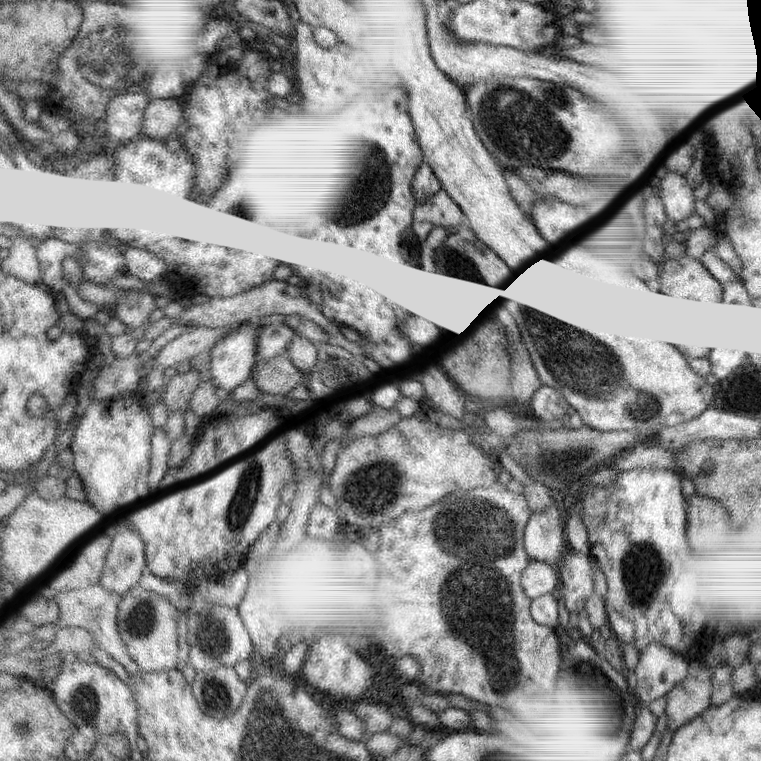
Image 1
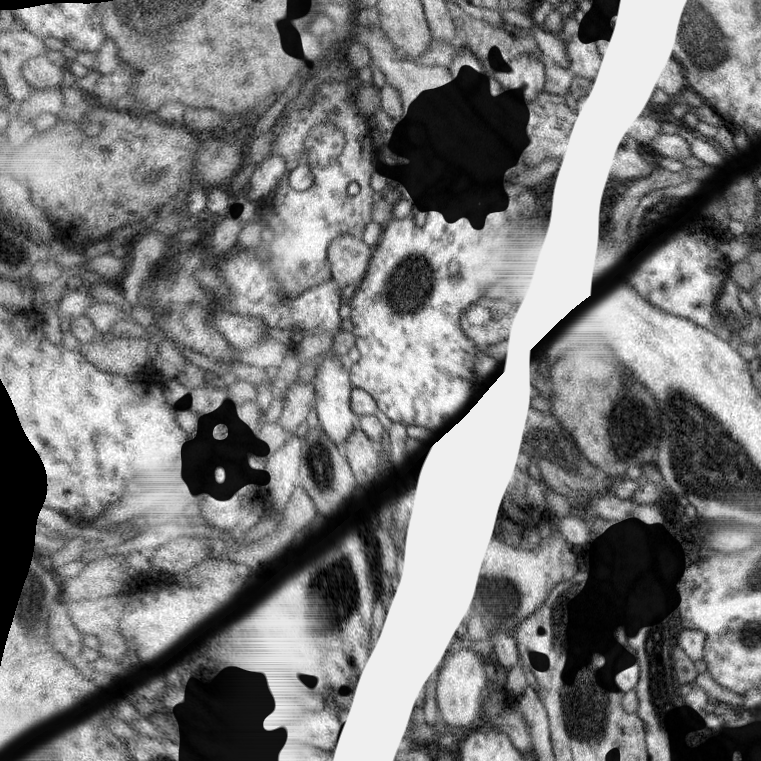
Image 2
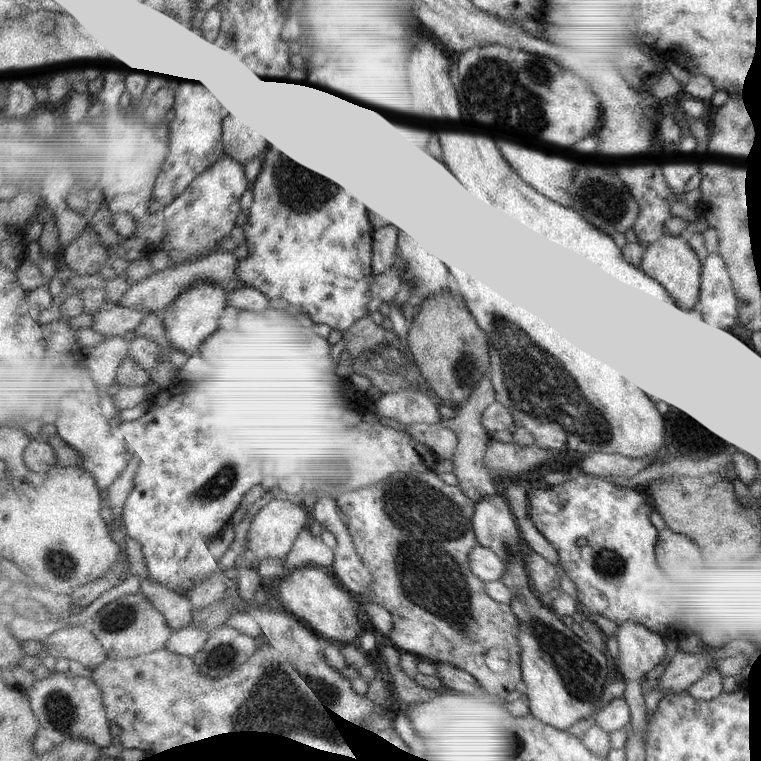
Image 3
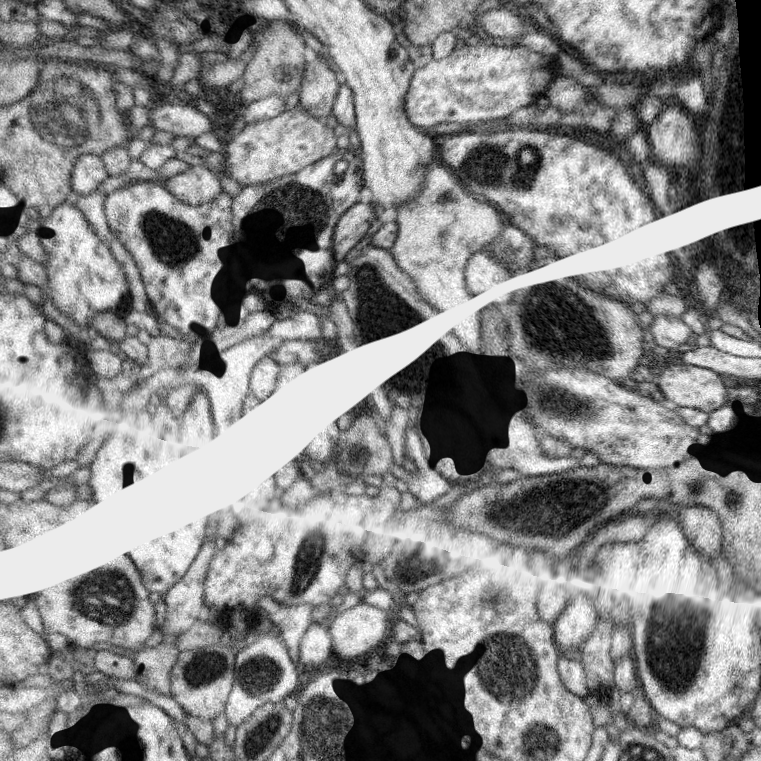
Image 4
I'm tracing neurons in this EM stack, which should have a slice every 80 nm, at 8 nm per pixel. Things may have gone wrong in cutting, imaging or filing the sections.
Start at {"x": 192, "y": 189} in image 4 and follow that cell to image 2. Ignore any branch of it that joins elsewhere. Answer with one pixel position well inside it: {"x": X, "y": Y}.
{"x": 349, "y": 260}

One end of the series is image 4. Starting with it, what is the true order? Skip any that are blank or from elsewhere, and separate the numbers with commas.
4, 1, 3, 2

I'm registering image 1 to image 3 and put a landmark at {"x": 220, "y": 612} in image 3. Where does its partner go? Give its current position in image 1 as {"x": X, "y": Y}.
{"x": 217, "y": 637}

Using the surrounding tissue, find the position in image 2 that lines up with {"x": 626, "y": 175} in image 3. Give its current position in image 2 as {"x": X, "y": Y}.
{"x": 752, "y": 292}

